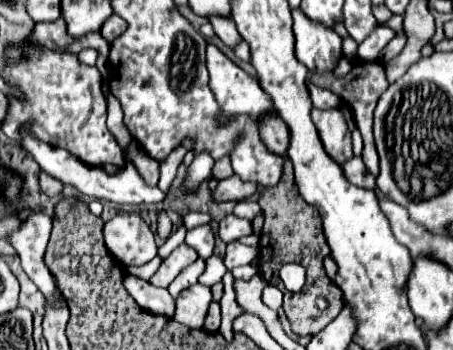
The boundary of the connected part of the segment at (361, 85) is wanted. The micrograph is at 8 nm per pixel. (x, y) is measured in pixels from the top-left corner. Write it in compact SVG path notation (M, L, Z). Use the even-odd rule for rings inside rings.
M356 61L356 63L354 63L354 69L352 69L352 73L350 73L348 77L336 79L334 73L322 73L322 75L312 75L312 83L330 89L332 93L336 93L336 95L352 109L356 127L358 127L358 131L362 133L362 139L364 139L364 149L362 149L364 165L368 167L368 171L370 171L374 177L378 177L378 153L376 153L374 137L372 137L372 113L374 113L374 107L376 107L378 97L388 89L388 81L386 81L384 67L382 67L378 61L374 61L374 63Z

